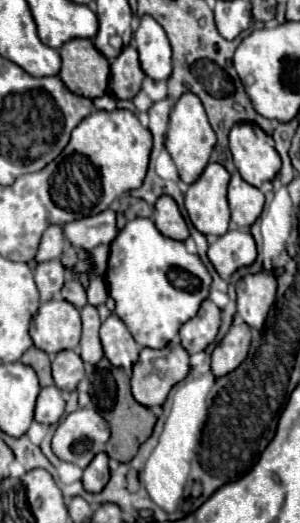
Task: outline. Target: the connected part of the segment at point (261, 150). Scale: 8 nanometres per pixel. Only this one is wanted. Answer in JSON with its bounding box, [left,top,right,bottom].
[229,123,281,187]

